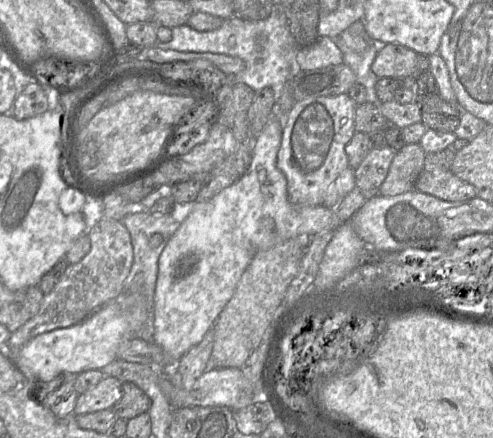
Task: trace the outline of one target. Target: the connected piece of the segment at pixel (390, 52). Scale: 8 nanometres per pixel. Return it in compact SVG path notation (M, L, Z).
M399 44L379 45L372 70L378 78L405 78L416 74L418 53Z

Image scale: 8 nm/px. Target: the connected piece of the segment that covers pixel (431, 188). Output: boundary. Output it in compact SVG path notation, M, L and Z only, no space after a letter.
M422 170L414 189L445 201L463 201L477 197L476 188L450 170Z

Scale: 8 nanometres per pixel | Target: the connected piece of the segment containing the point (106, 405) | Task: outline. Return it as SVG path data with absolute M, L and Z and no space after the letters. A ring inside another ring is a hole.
M105 376L94 387L79 394L74 408L75 415L83 415L111 409L122 397L122 382Z

